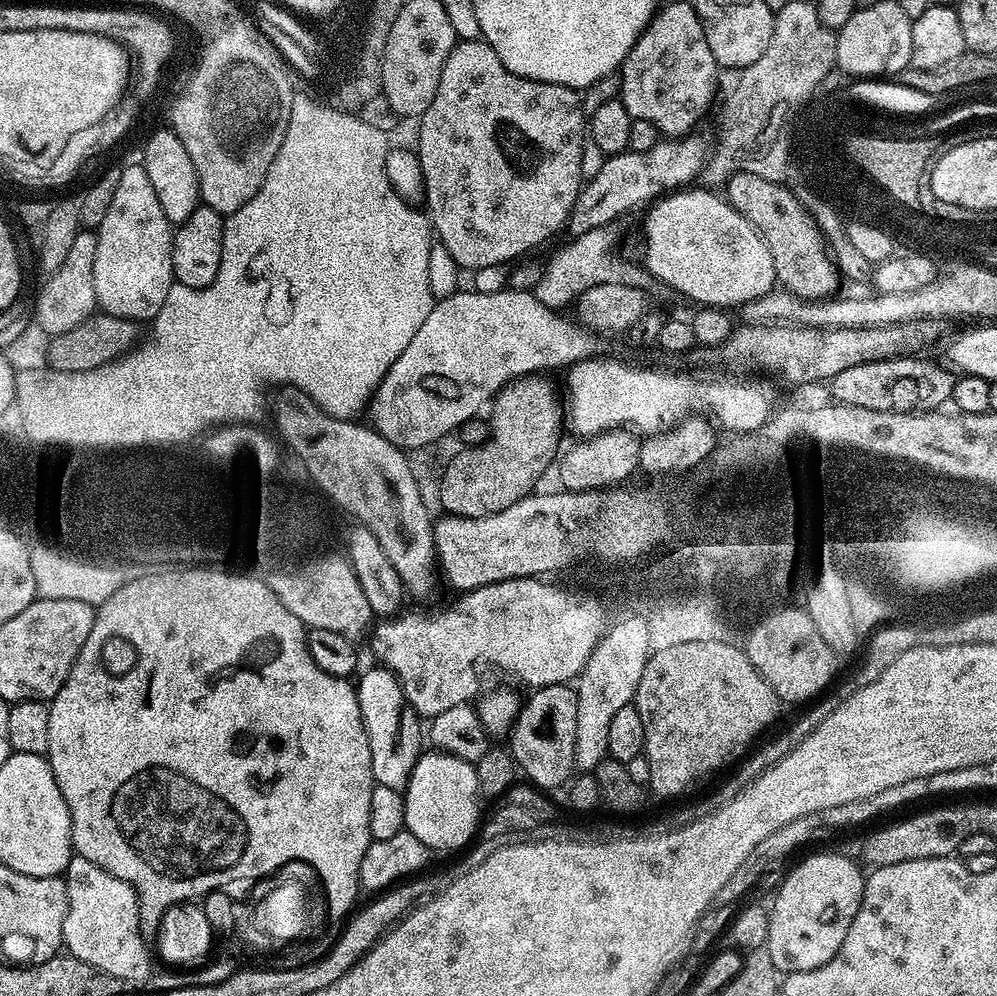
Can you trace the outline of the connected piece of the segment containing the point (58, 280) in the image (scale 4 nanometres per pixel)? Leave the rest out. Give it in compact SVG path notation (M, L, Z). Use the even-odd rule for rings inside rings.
M81 230L70 245L70 254L66 262L58 266L56 272L47 277L48 281L40 288L36 296L36 324L49 337L74 330L86 322L97 311L98 305L94 294L94 253L98 251L96 232Z

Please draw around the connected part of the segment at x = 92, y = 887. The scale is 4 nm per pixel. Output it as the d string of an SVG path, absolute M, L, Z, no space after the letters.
M73 855L62 875L68 887L63 947L91 968L119 980L146 979L152 960L148 957L149 941L140 931L140 903L133 888L122 878L106 874L102 866L94 866L94 862L77 855Z

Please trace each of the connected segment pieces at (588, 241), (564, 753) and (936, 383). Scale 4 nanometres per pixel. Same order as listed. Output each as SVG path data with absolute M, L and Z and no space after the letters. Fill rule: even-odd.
M615 227L595 228L586 234L569 239L569 244L564 244L548 260L548 265L543 265L540 281L536 284L534 294L547 308L564 310L564 307L575 305L576 300L590 286L599 284L629 284L634 288L641 288L653 297L666 292L665 285L654 283L652 275L647 268L639 263L627 264L624 260L612 256L612 247L616 244Z
M555 684L535 689L529 700L523 701L510 733L510 751L516 767L524 772L537 789L549 790L567 785L574 772L576 755L576 727L578 726L578 702L576 689L568 684Z
M912 354L892 356L889 360L871 360L842 370L830 381L830 396L837 404L849 404L855 408L878 412L935 412L943 409L946 398L952 395L953 373L947 367L935 368L924 360L915 360Z

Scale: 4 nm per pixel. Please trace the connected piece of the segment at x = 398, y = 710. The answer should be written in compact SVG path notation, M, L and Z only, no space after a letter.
M375 667L366 669L364 673L361 671L360 681L354 684L366 738L370 742L372 779L376 784L390 786L390 790L403 792L422 755L422 720L410 706L396 675L389 668Z

